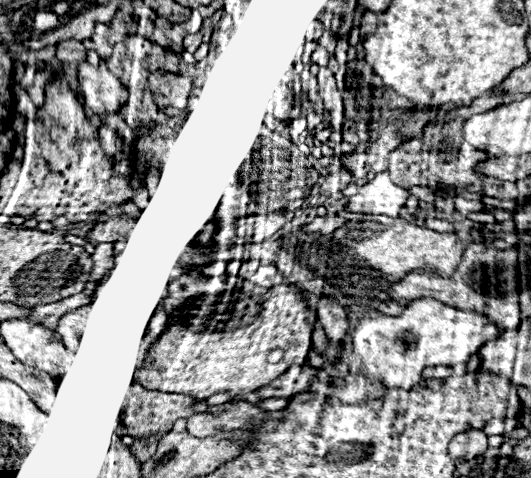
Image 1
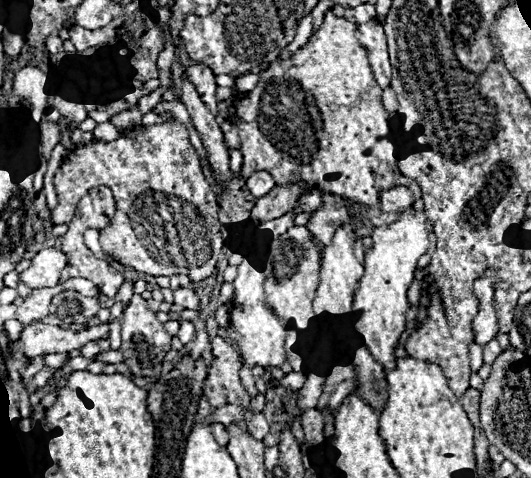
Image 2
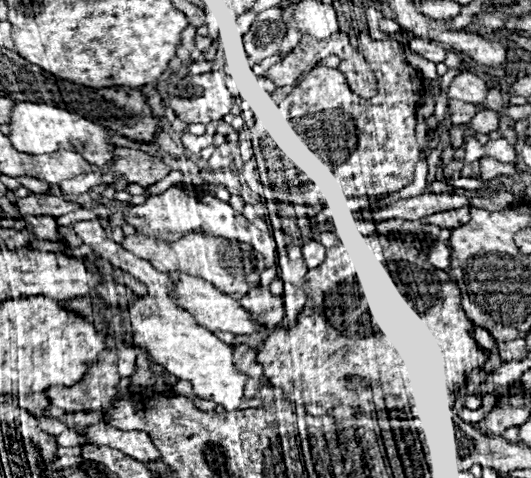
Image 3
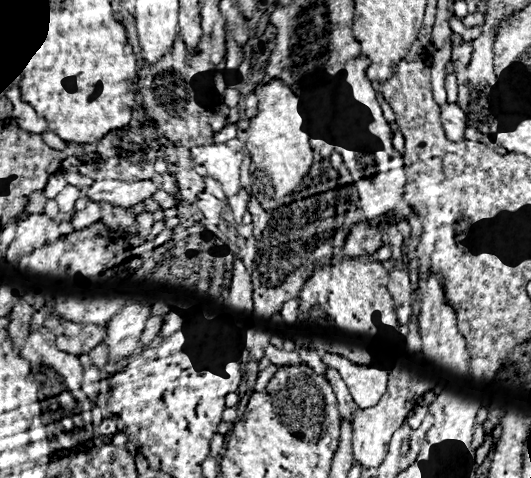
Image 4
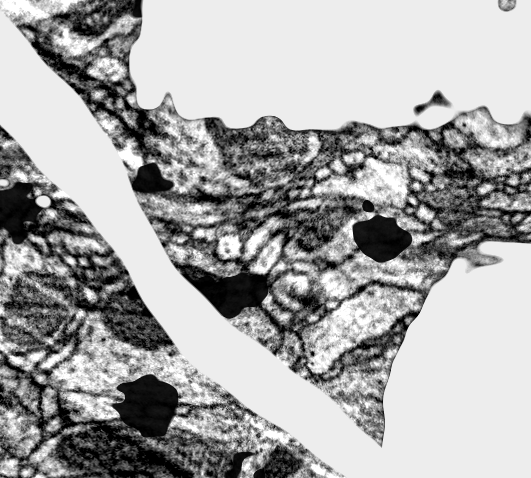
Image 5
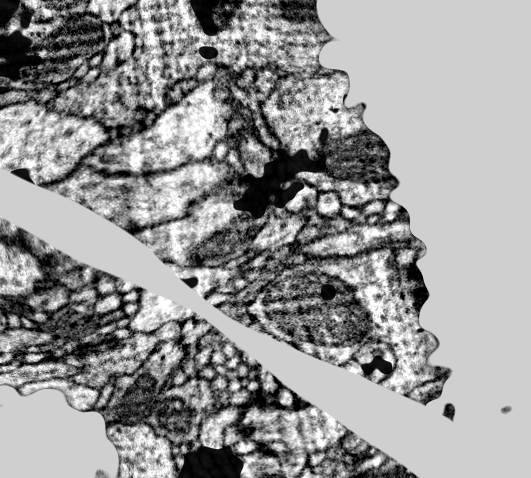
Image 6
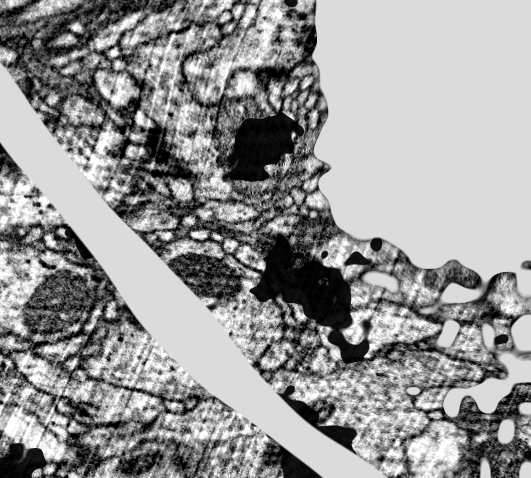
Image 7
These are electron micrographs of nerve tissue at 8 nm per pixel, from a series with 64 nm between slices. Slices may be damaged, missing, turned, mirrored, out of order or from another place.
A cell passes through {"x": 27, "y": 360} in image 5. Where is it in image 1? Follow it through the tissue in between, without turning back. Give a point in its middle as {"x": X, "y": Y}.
{"x": 46, "y": 315}

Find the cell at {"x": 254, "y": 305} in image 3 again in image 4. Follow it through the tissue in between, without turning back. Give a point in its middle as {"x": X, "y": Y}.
{"x": 364, "y": 238}

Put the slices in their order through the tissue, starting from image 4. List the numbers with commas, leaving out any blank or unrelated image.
4, 1, 7, 6, 5, 2, 3

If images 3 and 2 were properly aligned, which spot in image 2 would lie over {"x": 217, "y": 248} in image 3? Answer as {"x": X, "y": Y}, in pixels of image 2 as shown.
{"x": 281, "y": 275}

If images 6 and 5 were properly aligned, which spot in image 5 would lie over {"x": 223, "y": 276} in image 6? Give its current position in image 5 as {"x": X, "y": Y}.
{"x": 344, "y": 180}

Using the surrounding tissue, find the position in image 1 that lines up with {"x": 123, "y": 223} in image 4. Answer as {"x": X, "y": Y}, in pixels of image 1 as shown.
{"x": 308, "y": 111}

